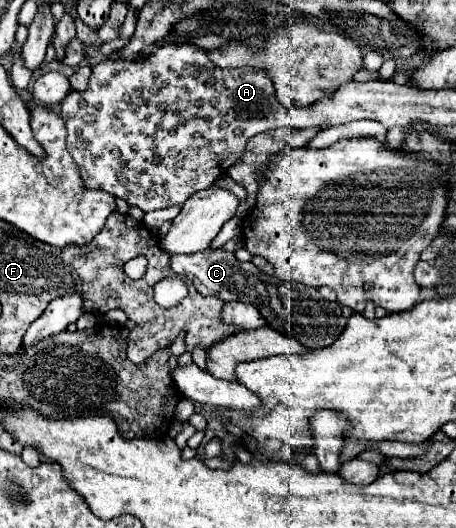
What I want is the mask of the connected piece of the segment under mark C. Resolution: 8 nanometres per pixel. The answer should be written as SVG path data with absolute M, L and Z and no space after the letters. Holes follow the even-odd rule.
M203 250L187 256L171 256L171 268L179 276L189 278L203 296L217 296L223 302L239 300L255 304L255 308L259 308L261 316L267 320L269 328L293 340L299 340L299 344L309 350L333 344L347 324L347 318L343 318L339 304L321 298L317 288L305 284L299 286L295 282L283 282L277 276L269 276L263 270L255 268L251 262L241 264L239 268L239 260L235 258L235 254L225 250ZM255 274L257 278L253 278Z

